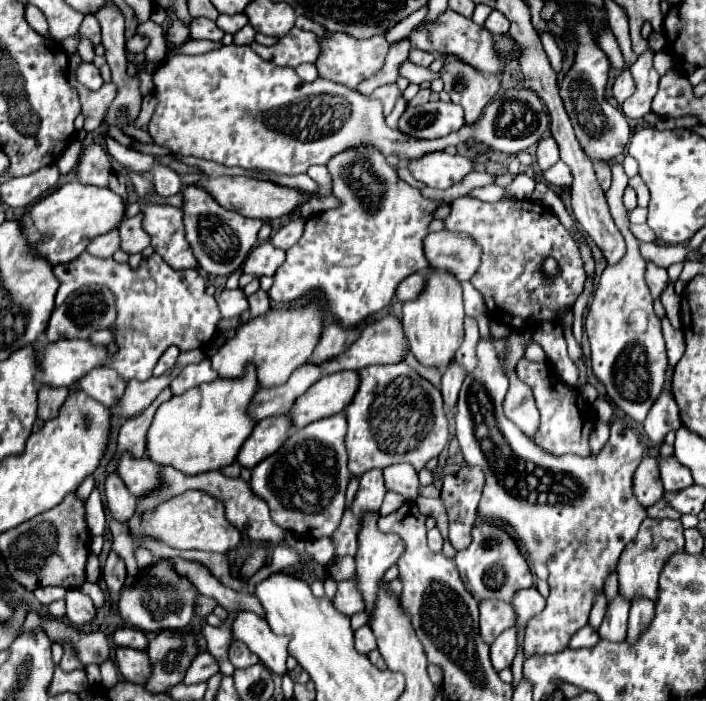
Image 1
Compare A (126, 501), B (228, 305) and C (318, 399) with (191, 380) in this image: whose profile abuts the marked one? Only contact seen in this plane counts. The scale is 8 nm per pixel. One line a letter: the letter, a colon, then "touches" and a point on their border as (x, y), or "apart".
A: apart
B: apart
C: apart

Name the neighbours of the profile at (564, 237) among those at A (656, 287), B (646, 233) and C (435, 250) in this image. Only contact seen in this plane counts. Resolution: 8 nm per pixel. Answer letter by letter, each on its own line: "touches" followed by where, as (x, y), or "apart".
A: apart
B: apart
C: touches (474, 241)

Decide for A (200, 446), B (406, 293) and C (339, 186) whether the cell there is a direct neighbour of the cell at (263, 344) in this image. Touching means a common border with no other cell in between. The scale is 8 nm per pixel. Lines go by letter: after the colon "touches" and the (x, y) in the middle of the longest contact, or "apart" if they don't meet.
A: touches (243, 375)
B: apart
C: touches (317, 301)

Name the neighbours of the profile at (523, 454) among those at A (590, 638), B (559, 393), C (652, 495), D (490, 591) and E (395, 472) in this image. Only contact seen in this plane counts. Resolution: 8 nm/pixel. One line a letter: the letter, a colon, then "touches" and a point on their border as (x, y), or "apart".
A: touches (575, 633)
B: touches (557, 455)
C: touches (633, 483)
D: touches (521, 548)
E: apart

